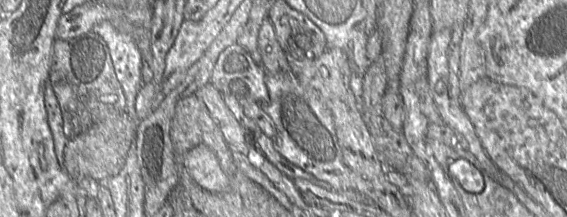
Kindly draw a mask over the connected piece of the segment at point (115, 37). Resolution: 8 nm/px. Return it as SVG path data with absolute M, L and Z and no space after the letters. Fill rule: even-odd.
M108 21L96 24L92 31L102 37L109 48L114 71L126 99L125 111L138 125L141 120L135 110L135 100L143 85L141 53L129 35L120 33Z

